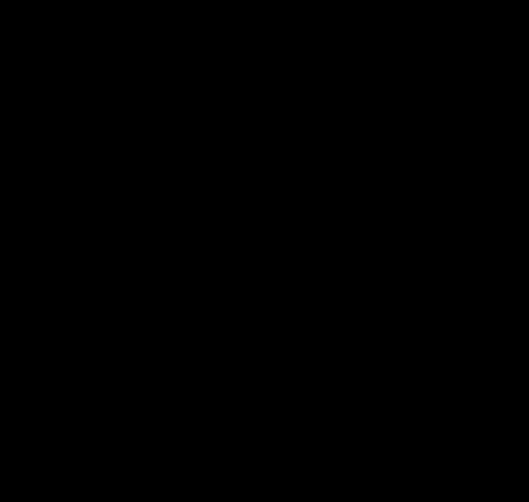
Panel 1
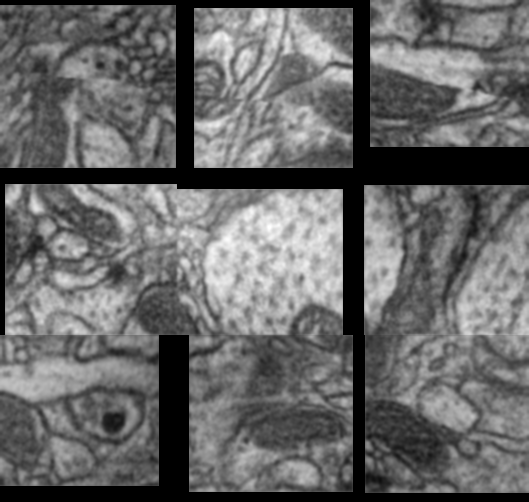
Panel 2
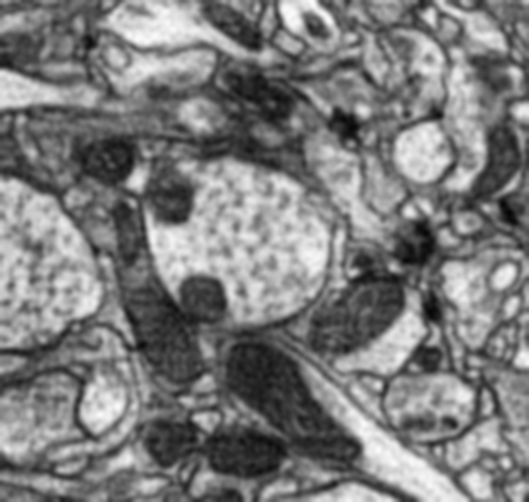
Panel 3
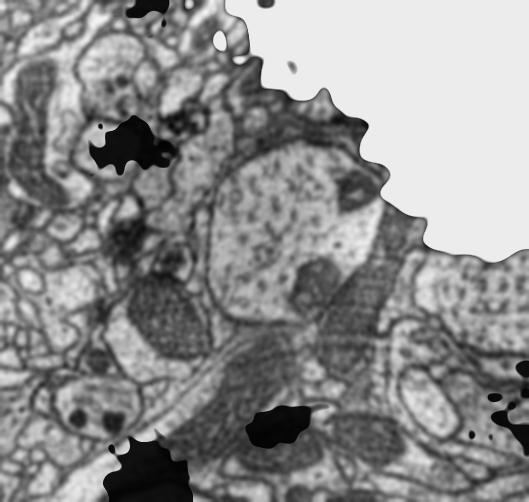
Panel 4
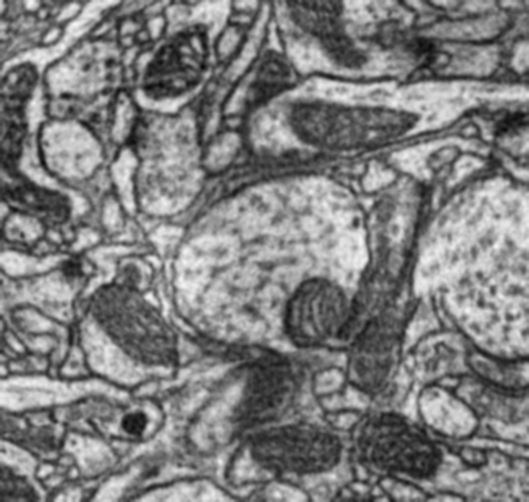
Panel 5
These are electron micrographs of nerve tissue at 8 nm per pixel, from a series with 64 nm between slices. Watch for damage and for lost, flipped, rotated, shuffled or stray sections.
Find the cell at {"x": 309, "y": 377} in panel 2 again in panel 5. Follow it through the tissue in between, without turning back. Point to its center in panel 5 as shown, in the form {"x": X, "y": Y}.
{"x": 327, "y": 381}

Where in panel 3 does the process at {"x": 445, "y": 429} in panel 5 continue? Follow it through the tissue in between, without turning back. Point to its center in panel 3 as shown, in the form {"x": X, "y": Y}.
{"x": 104, "y": 396}

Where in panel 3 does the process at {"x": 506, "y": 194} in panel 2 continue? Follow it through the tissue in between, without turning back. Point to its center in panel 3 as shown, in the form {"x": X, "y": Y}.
{"x": 27, "y": 146}

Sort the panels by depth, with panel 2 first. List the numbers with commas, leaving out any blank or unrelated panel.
2, 5, 4, 3

